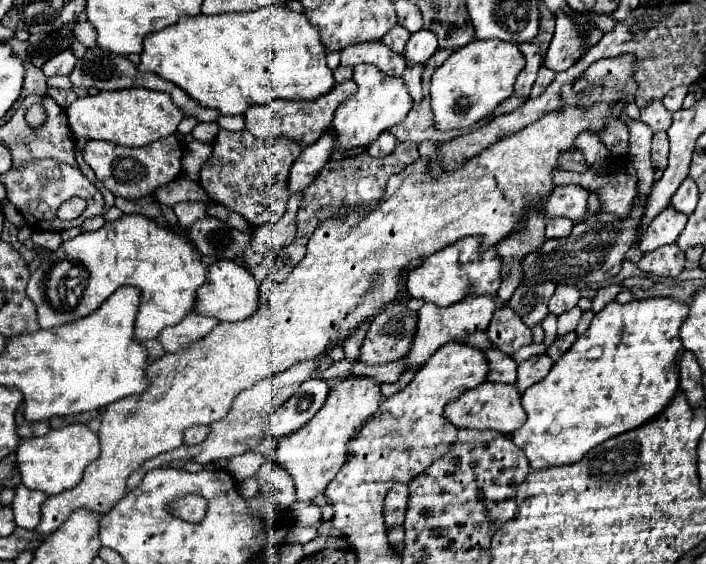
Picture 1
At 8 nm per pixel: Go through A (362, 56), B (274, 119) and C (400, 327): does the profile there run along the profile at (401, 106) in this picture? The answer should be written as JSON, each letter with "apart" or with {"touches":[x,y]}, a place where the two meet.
{"A":{"touches":[378,68]},"B":{"touches":[344,99]},"C":"apart"}

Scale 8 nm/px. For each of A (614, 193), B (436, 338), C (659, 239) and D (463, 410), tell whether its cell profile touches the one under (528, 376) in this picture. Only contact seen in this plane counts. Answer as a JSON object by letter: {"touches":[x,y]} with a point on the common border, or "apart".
{"A":"apart","B":"apart","C":"apart","D":{"touches":[517,388]}}

